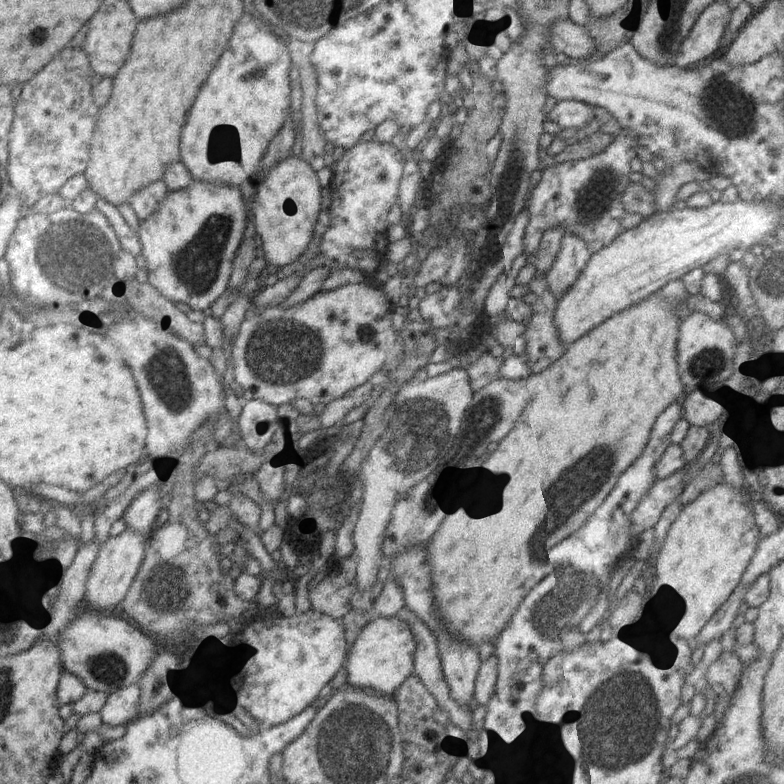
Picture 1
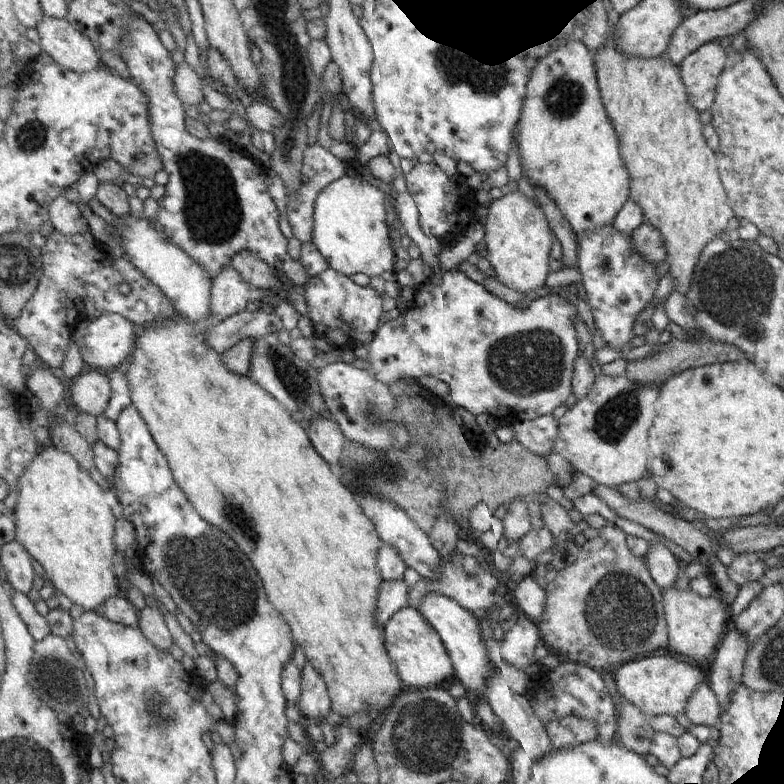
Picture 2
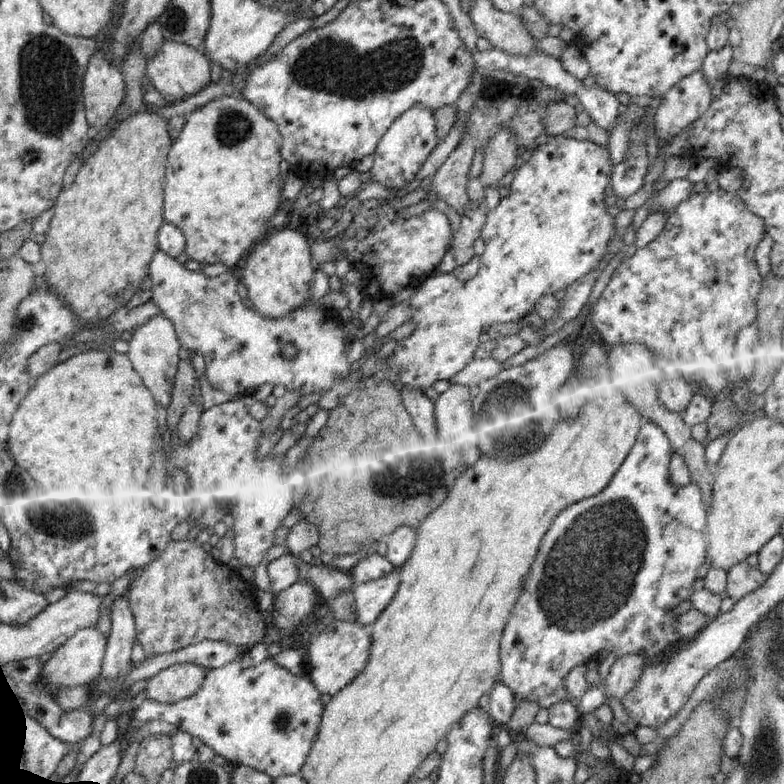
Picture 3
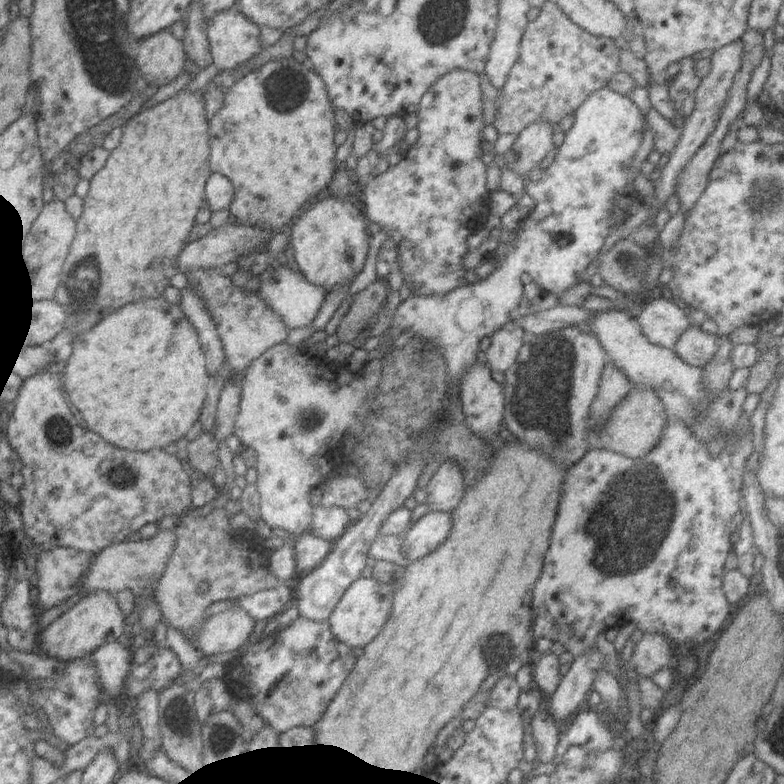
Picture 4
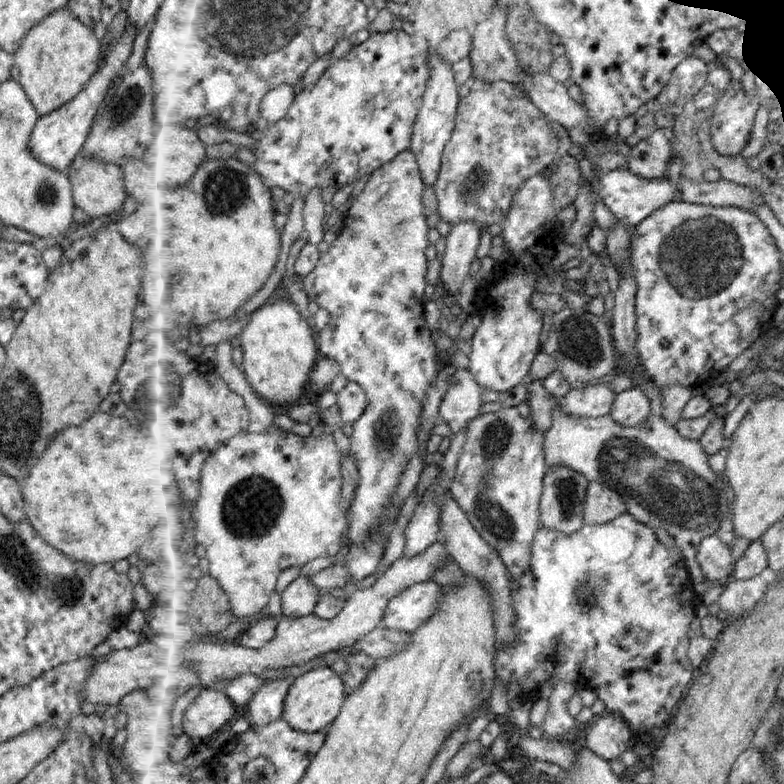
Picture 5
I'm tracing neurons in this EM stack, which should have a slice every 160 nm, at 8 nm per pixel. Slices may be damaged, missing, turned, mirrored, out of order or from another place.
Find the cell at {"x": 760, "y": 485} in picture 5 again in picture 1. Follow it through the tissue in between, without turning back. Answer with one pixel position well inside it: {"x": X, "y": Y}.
{"x": 712, "y": 541}

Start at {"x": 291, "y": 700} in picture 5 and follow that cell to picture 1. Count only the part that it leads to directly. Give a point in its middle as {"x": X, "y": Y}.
{"x": 381, "y": 658}

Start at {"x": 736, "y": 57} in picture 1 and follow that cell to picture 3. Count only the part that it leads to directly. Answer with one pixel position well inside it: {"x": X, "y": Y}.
{"x": 690, "y": 99}

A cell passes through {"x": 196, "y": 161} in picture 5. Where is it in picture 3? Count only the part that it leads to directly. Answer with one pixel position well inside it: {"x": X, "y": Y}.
{"x": 178, "y": 72}

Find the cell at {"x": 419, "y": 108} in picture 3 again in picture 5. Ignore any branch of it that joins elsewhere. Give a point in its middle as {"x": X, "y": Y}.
{"x": 373, "y": 282}

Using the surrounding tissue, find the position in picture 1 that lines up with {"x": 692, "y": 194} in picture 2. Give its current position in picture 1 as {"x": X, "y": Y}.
{"x": 122, "y": 171}

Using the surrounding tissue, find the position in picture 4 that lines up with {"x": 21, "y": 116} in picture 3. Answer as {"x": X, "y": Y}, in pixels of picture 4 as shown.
{"x": 67, "y": 61}

